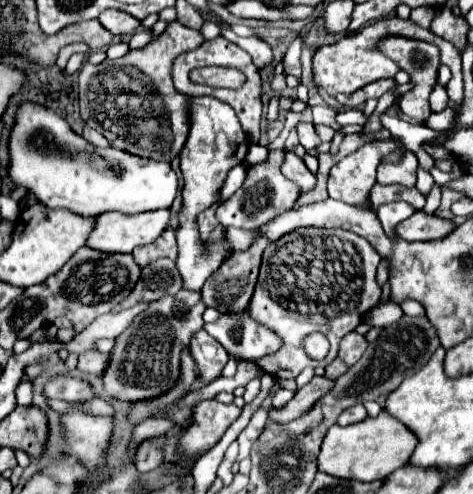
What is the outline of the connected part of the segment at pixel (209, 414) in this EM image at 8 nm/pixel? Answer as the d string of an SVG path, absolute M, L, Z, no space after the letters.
M216 399L202 401L192 413L192 425L182 435L182 447L188 455L212 449L238 415L240 409L236 405L224 405Z

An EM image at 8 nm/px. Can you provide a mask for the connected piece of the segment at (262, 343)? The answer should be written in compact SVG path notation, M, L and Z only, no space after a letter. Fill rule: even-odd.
M246 309L240 313L222 313L218 321L206 323L204 329L218 339L236 361L258 361L274 355L282 347L282 339L252 319Z

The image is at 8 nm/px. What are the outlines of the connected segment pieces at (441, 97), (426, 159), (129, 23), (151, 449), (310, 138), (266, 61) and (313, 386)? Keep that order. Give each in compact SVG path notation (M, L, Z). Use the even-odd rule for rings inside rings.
M438 85L432 95L430 95L430 109L432 113L440 113L448 107L448 95L446 95L446 89L442 85Z
M384 113L380 114L379 119L396 141L400 141L405 149L417 156L419 166L427 172L435 165L435 162L422 150L421 143L425 140L436 139L436 137L448 137L452 133L452 131L446 131L446 133L434 131L425 124L413 125Z
M116 9L102 11L98 19L112 35L126 35L126 33L132 33L136 27L140 27L140 21L136 17L124 11L116 11Z
M158 437L154 441L146 441L144 445L140 445L138 455L136 455L136 471L138 473L148 473L162 463L162 453L160 453L162 441L164 441L164 437Z
M310 123L298 125L298 137L300 137L300 143L320 143L320 137L314 131L314 125L310 125Z
M222 27L222 35L224 35L228 41L246 50L259 69L272 63L273 51L264 41L253 37L241 37L241 39L239 39L238 35L234 35L234 33L232 33L230 29L226 29L226 27Z
M314 377L308 385L304 385L302 389L298 389L298 393L294 395L294 399L282 407L282 409L272 409L270 411L270 419L274 419L276 423L290 423L292 419L302 417L304 413L308 413L326 393L330 393L330 389L334 387L334 379L328 377Z

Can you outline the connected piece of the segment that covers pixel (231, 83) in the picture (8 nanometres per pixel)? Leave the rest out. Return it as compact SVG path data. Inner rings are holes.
M201 67L190 72L190 79L196 84L209 85L210 87L226 87L238 89L244 85L246 77L242 71L234 67Z

